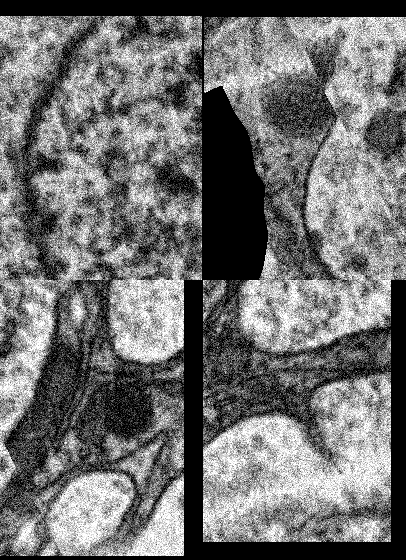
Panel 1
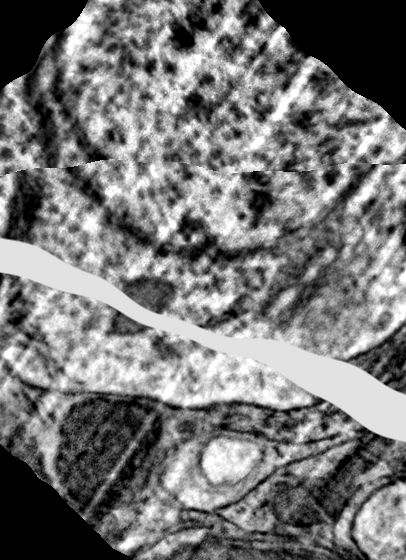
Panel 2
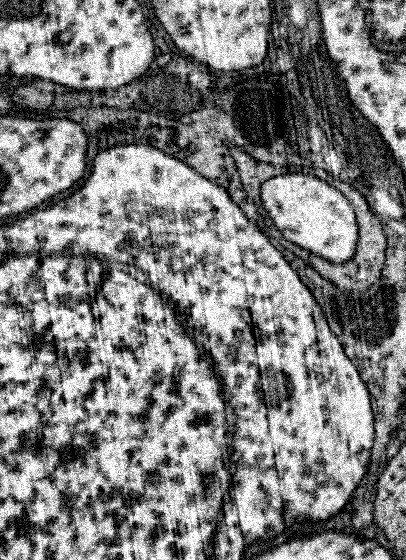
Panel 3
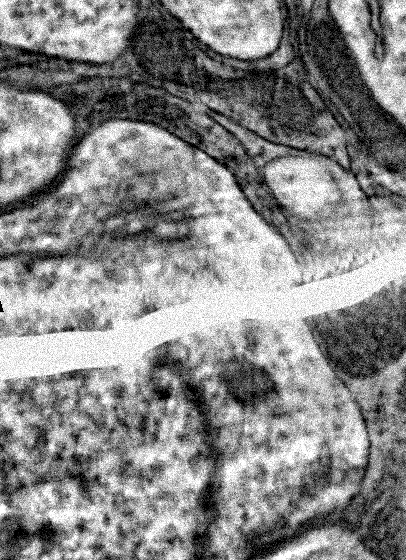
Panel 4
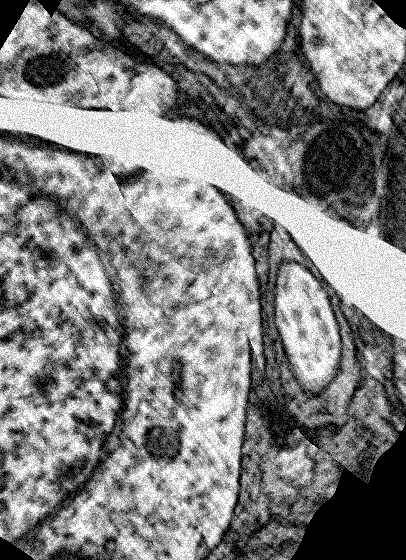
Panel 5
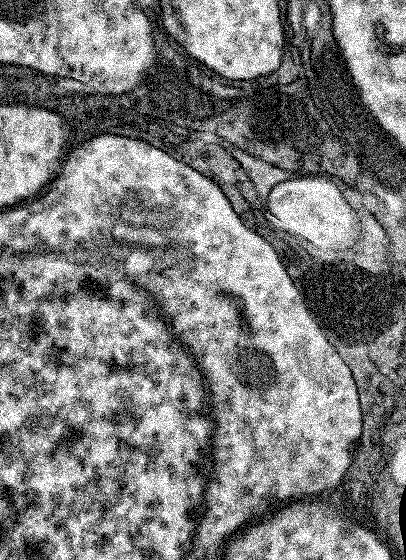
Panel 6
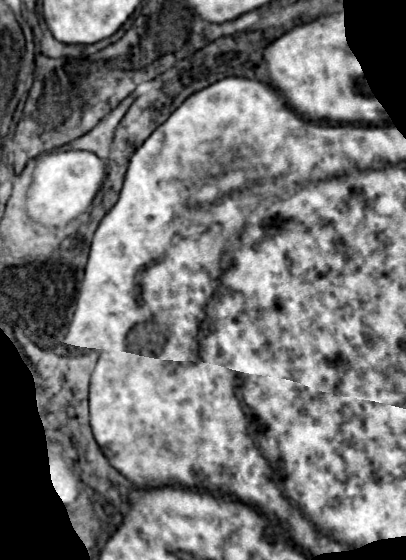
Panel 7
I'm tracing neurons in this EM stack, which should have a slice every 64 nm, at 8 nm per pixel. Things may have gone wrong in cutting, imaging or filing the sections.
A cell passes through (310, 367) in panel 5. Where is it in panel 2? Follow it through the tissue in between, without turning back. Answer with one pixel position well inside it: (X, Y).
(223, 459)

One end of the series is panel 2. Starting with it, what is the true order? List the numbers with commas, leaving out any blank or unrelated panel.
2, 4, 7, 6, 1, 3, 5

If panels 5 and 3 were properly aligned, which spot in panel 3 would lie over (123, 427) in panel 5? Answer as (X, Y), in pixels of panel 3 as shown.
(234, 401)

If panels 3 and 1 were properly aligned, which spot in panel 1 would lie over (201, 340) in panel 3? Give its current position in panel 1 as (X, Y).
(43, 84)

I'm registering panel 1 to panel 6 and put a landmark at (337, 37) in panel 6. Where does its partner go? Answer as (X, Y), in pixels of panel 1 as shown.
(52, 331)

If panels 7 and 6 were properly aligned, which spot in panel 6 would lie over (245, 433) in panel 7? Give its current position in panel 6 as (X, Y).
(214, 463)

